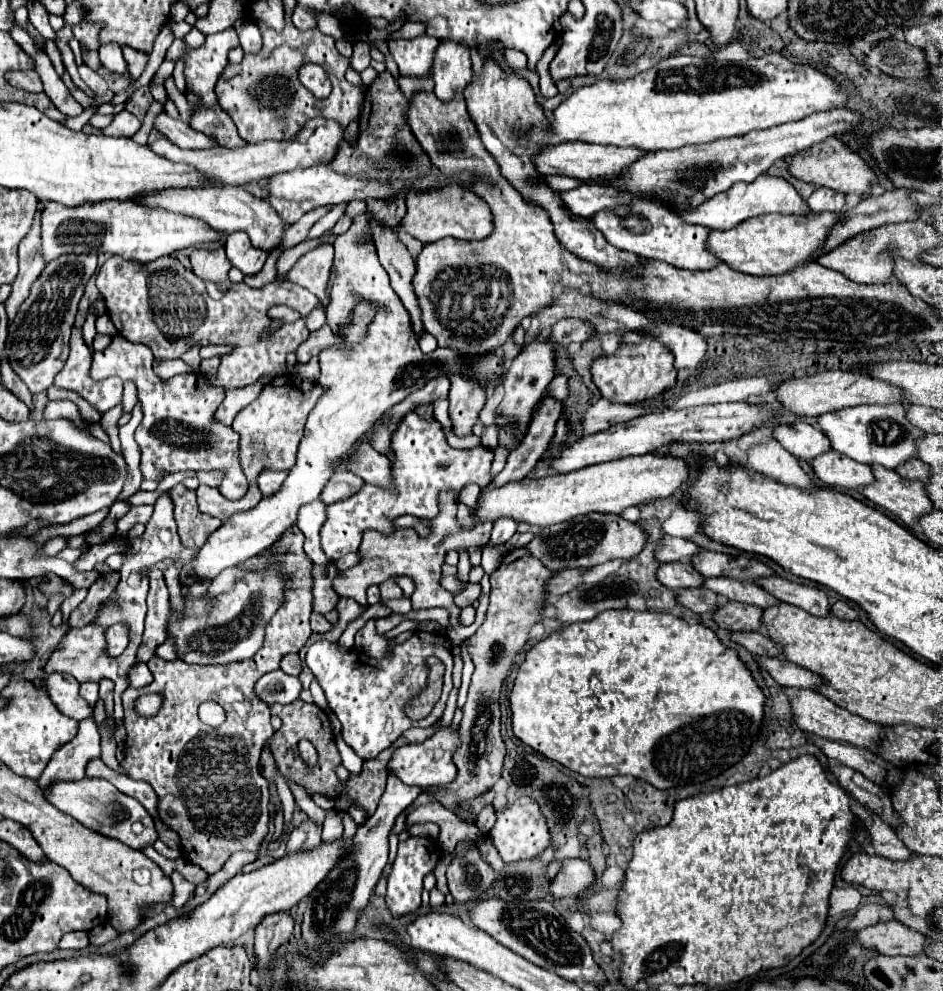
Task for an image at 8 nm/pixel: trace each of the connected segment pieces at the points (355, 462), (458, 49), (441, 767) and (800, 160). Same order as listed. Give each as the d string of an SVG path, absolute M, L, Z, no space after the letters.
M366 441L358 445L358 453L350 459L348 469L358 477L362 477L366 483L394 491L394 479L390 475L390 459L386 455L380 455Z
M454 41L440 43L434 57L432 79L436 83L434 95L440 101L452 101L456 93L464 93L464 87L472 81L470 49Z
M450 723L450 725L442 727L442 729L438 729L438 733L434 733L434 737L426 739L424 743L404 745L404 747L396 749L388 769L390 769L390 773L398 775L406 785L418 785L418 787L448 785L458 775L458 769L456 769L456 765L452 761L454 749L458 749L458 741L460 741L458 727L452 727L452 723Z
M830 137L818 145L812 145L810 149L798 153L796 157L790 157L786 159L788 163L788 169L794 177L806 181L806 183L812 183L816 187L830 187L834 191L840 191L844 195L848 193L858 193L862 197L866 197L872 189L872 185L878 183L878 177L876 177L876 171L856 153L856 151L850 151L840 139L836 137Z

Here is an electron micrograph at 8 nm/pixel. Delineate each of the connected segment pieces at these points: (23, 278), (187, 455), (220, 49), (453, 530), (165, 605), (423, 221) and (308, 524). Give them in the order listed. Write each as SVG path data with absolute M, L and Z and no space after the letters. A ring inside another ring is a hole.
M32 225L30 233L22 239L20 247L18 247L18 257L20 257L20 273L16 277L16 281L12 283L12 293L6 299L6 313L8 313L8 321L14 319L14 313L18 311L18 307L22 305L22 301L28 297L32 283L38 279L38 275L44 269L44 261L40 257L40 225Z
M116 335L112 343L92 357L90 377L102 381L106 377L118 375L120 379L130 379L138 387L138 399L142 403L144 419L136 429L136 443L142 451L142 475L144 479L160 481L160 467L166 471L222 471L224 479L220 483L220 493L226 499L242 499L248 491L246 475L240 465L240 437L230 427L216 419L216 409L224 401L226 389L208 385L206 377L200 373L182 373L164 381L152 371L154 355L146 345L134 345L122 335ZM160 427L166 427L166 435L160 439Z
M228 27L220 33L214 33L214 35L206 35L206 41L204 45L200 47L190 47L186 45L184 39L174 39L174 43L170 45L170 49L166 51L166 59L172 59L174 63L184 59L184 77L186 77L186 99L192 107L198 107L198 105L216 105L218 99L216 99L216 93L214 93L214 85L222 73L222 69L228 65L228 51L232 47L240 45L238 41L238 35L236 35L236 29L234 27Z
M442 493L440 495L440 513L430 521L430 535L428 537L418 537L414 529L396 529L392 535L382 535L378 531L368 529L364 533L360 553L362 553L362 563L342 571L340 577L334 581L334 589L340 597L352 597L360 605L366 605L366 589L370 585L380 585L388 577L394 575L408 575L416 581L416 591L412 593L412 609L430 609L430 607L444 607L450 613L450 627L460 627L460 607L454 603L454 593L446 591L440 585L440 567L444 563L444 555L450 549L458 547L484 547L490 539L492 525L490 521L474 521L472 527L462 527L456 519L456 495L454 493Z
M156 565L148 571L150 593L148 593L148 617L144 637L138 649L138 661L148 661L156 655L158 645L168 639L167 625L170 616L169 592L164 583L164 567Z
M434 189L434 193L408 193L406 195L406 217L400 225L406 233L420 239L422 243L432 243L444 237L456 237L464 241L484 239L492 233L492 213L476 193L466 189Z
M316 499L308 505L304 505L298 513L298 519L296 519L296 525L298 529L304 533L306 541L304 541L304 551L308 551L308 557L314 561L314 563L326 563L326 557L316 557L320 553L320 527L324 525L326 521L326 503Z

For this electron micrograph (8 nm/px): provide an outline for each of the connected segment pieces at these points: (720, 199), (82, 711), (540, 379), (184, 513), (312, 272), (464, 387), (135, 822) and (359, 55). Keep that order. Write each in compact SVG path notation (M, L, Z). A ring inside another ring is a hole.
M762 175L762 177L756 177L750 185L740 181L738 185L732 185L726 193L718 193L694 209L676 211L676 215L682 217L682 221L692 223L692 225L704 225L710 229L734 229L742 221L756 217L756 215L764 215L764 213L790 215L790 213L806 213L806 211L808 211L808 207L804 203L804 199L796 193L796 189L786 179Z
M50 673L44 677L44 687L48 691L48 697L58 707L60 713L64 713L76 721L82 721L92 715L92 707L80 697L80 693L78 693L80 685L78 685L78 681L74 681L74 677Z
M536 337L532 343L524 345L522 351L516 355L516 359L512 361L508 375L504 379L504 399L496 409L496 415L502 417L506 421L506 425L496 425L498 429L498 445L514 451L516 447L520 447L522 437L518 435L518 431L524 435L530 427L530 415L534 405L540 401L540 397L544 395L548 383L554 379L554 363L556 363L556 351L554 345L550 345L550 341Z
M176 485L168 491L174 501L174 518L177 523L180 541L184 547L202 547L210 533L220 527L220 519L214 519L198 509L196 491Z
M324 243L312 251L308 251L306 255L302 255L296 261L296 265L288 271L286 279L306 287L318 299L328 303L328 299L324 297L324 287L328 283L328 273L330 273L332 261L334 261L334 247Z
M450 377L450 419L456 435L470 435L472 427L478 423L478 415L484 407L484 389L464 377Z
M84 777L82 781L56 781L54 785L50 785L50 789L42 789L42 793L54 807L78 819L84 827L90 827L100 835L118 839L132 849L142 849L158 839L154 821L148 811L132 797L118 793L118 789L114 789L114 785L110 785L110 781L106 779Z
M364 41L354 43L354 53L352 53L352 57L350 57L352 69L358 71L358 73L362 73L362 71L370 65L370 61L372 61L372 57L370 57L370 47L368 47L368 43L364 43Z

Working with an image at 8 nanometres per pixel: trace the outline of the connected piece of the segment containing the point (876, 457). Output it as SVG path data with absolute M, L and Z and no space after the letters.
M858 405L834 413L824 413L818 417L818 427L828 435L834 451L848 455L858 463L882 465L886 469L896 469L898 465L916 459L916 441L926 435L922 429L906 421L904 405Z

